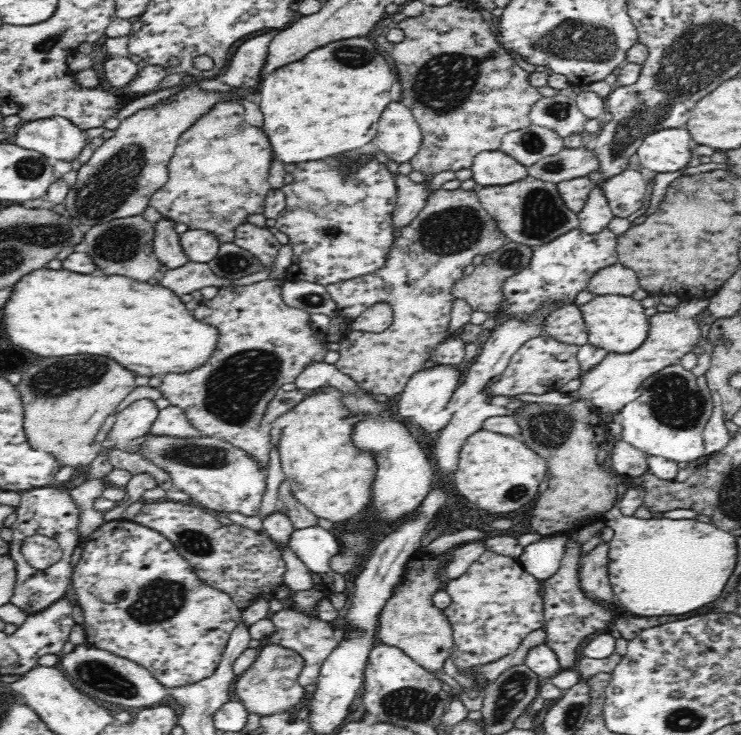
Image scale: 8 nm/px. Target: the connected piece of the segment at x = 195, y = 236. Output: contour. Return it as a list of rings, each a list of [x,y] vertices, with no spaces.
[[[188,229],[180,234],[180,244],[190,261],[207,263],[216,258],[221,242],[213,232]]]

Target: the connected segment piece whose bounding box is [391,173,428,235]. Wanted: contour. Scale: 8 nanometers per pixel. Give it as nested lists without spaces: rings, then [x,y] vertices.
[[[404,174],[395,175],[398,187],[398,200],[392,216],[392,228],[398,235],[402,228],[406,228],[418,213],[424,208],[428,193],[426,193],[426,181],[415,184]]]

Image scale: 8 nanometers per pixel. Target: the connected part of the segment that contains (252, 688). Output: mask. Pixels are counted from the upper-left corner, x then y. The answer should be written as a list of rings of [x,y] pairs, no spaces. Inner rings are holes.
[[[262,644],[256,660],[244,671],[236,682],[236,694],[248,712],[268,716],[294,707],[304,698],[305,689],[298,682],[304,668],[304,657],[280,644]]]

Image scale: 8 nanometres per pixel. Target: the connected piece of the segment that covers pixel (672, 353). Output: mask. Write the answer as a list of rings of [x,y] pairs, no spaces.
[[[708,298],[682,299],[676,306],[678,312],[661,312],[649,316],[650,328],[646,340],[636,350],[627,353],[610,351],[596,367],[581,374],[581,386],[575,395],[592,400],[603,415],[618,415],[636,400],[643,384],[652,374],[660,372],[670,365],[679,364],[679,360],[690,352],[695,342],[702,342],[696,313],[709,306]]]

